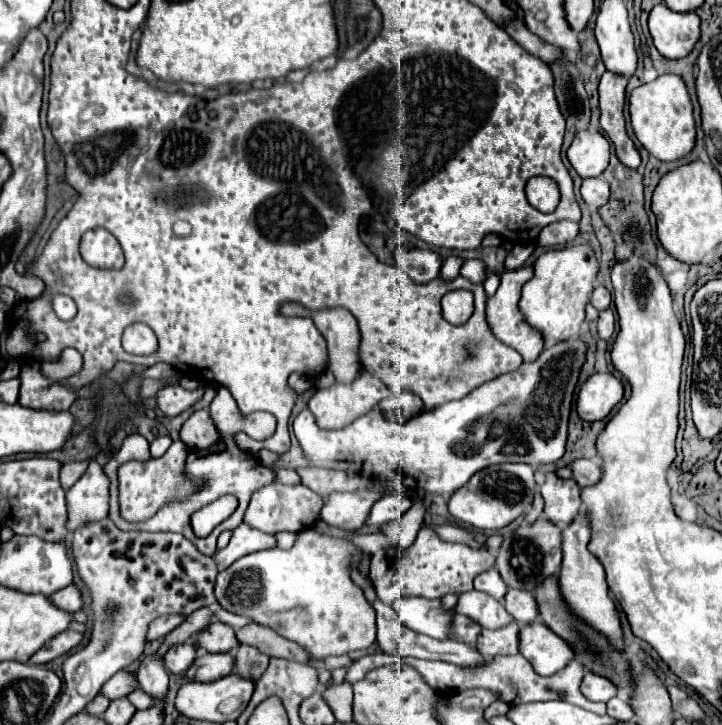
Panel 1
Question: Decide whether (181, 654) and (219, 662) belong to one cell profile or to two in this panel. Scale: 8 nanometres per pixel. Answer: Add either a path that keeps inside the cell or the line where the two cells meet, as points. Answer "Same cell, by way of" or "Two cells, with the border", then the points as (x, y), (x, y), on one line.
Two cells, with the border (183, 676), (183, 674), (185, 674), (185, 672), (190, 668), (190, 665), (192, 665), (192, 663), (196, 660), (196, 657), (199, 653)

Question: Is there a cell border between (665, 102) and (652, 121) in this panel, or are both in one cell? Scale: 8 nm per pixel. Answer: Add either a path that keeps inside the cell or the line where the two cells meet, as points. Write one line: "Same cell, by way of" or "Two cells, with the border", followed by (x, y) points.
Same cell, by way of (667, 110)

